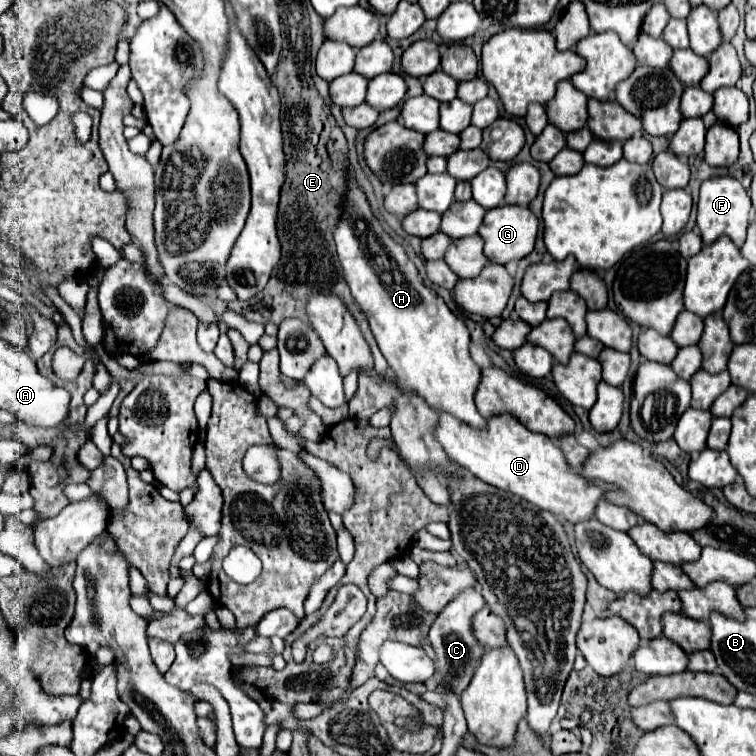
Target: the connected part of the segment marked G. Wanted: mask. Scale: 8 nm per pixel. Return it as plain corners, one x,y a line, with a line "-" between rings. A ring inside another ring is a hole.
498,206
486,212
478,234
484,240
484,254
490,262
506,264
510,260
520,260
534,250
534,240
538,234
538,218
526,206

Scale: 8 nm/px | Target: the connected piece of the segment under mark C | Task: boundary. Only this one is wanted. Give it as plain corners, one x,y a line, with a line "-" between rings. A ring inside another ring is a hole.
474,588
470,592
462,592
462,596
458,596
458,600
452,600
436,618
436,622
430,628
430,644
434,648
436,654
436,662
438,662
438,678
440,678
440,686
450,690
450,692
464,692
466,686
470,684
476,666
480,664
486,646
478,644
474,632
472,632
472,616
484,608
484,598
480,592
476,592

